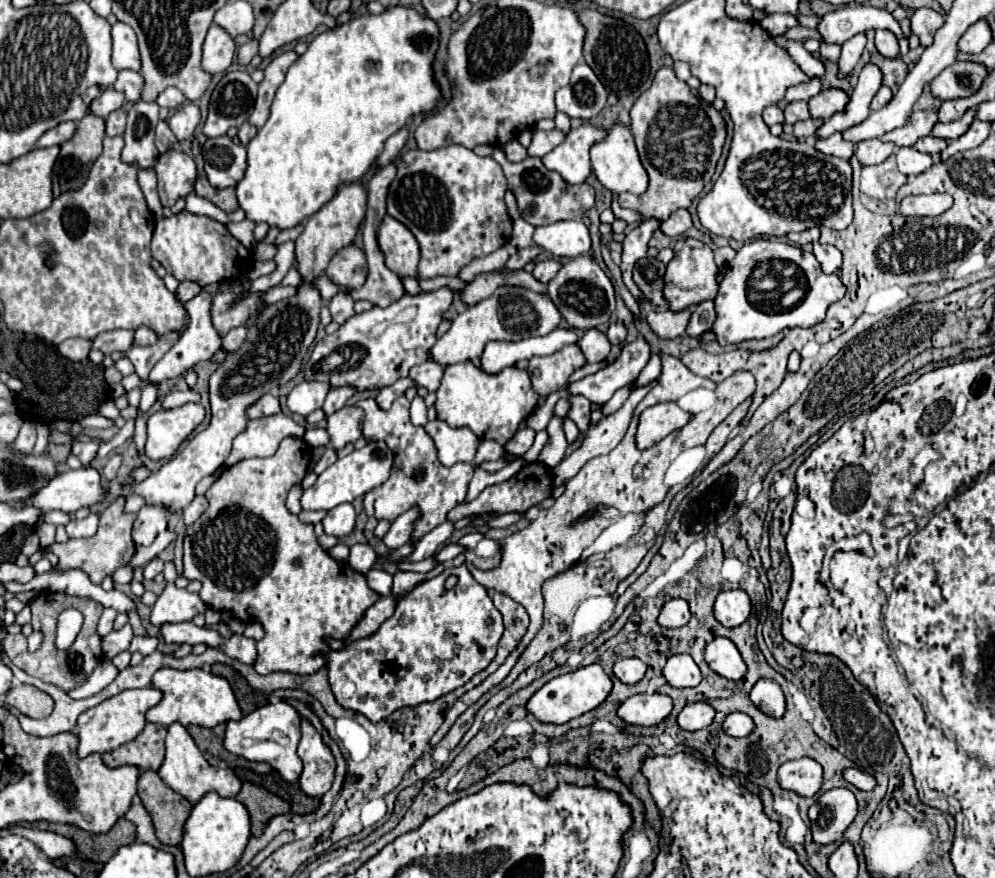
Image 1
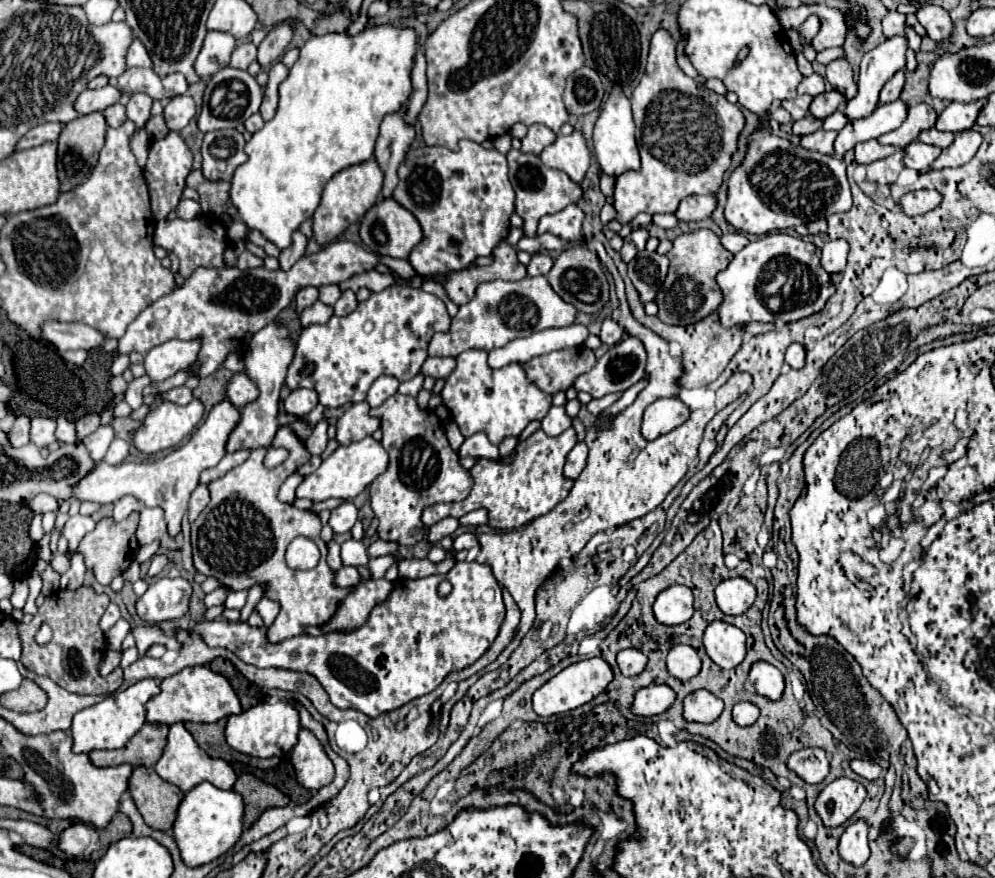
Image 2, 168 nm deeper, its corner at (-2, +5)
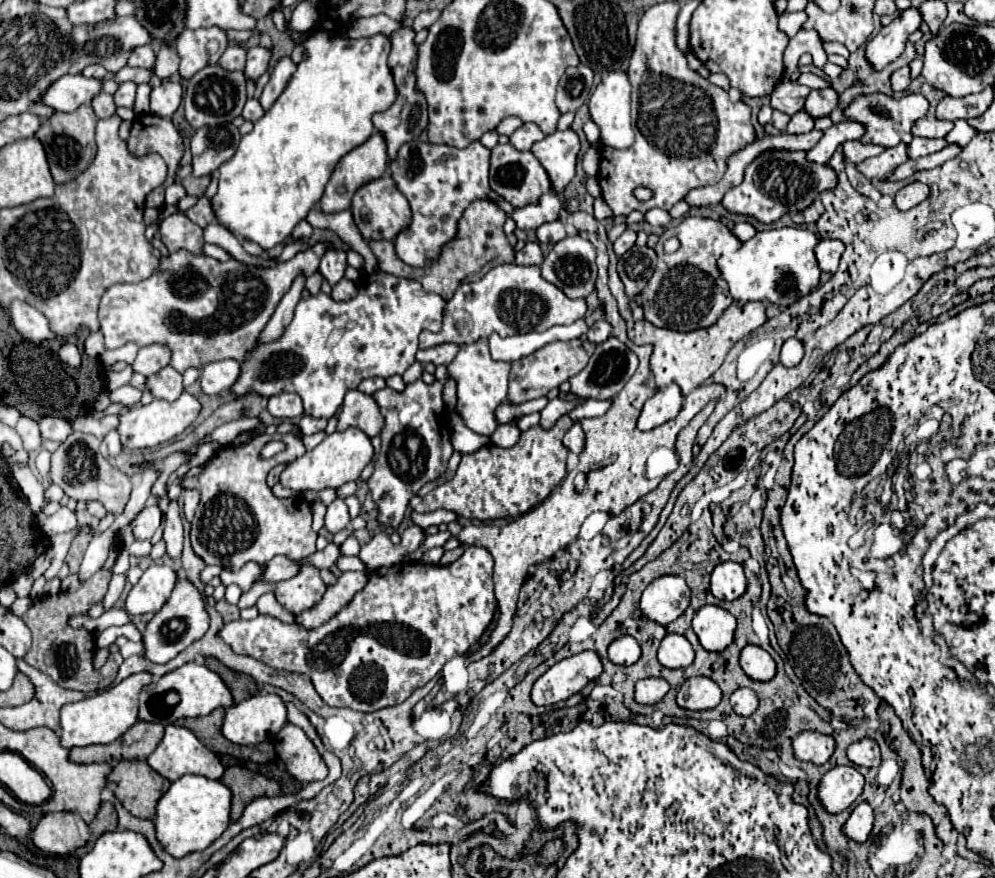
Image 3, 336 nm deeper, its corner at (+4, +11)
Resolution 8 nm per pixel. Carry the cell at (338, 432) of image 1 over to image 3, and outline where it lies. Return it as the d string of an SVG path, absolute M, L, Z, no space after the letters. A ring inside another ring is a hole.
M350 391L344 397L342 409L338 413L338 429L344 431L348 427L362 429L368 437L374 437L382 429L382 415L378 409L378 403L372 395Z

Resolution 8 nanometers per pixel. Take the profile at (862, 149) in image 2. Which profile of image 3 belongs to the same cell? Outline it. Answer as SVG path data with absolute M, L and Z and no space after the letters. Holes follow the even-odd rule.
M846 141L844 143L844 157L852 163L862 163L868 157L880 155L884 151L884 147L880 145L866 145L862 141Z

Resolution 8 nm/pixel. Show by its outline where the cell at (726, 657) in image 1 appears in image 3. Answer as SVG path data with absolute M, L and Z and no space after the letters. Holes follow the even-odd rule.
M704 605L700 611L696 611L692 629L706 651L722 653L734 643L736 619L722 607Z

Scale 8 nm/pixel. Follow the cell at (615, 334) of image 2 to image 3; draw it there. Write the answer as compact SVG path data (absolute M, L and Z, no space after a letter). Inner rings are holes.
M600 319L600 321L596 321L590 329L588 329L588 341L592 341L592 343L602 343L602 341L606 341L608 337L610 337L610 333L612 333L612 325L606 321L606 319Z

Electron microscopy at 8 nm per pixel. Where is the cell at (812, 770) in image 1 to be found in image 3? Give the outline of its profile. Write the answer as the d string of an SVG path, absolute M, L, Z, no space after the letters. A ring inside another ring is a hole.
M802 731L794 743L794 757L800 761L810 761L814 765L824 765L834 753L834 739L816 731Z

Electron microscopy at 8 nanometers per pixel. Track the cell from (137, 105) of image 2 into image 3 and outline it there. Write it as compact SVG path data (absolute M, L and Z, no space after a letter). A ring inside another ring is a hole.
M122 83L118 91L114 93L114 103L118 107L132 109L134 107L134 97L136 97L136 83Z

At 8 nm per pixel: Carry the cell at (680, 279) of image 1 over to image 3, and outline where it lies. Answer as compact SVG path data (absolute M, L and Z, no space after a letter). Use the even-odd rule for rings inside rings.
M686 217L682 223L668 227L654 251L658 253L658 265L648 281L648 285L642 289L642 307L644 307L644 319L654 323L656 327L676 329L676 331L692 331L706 325L712 325L722 311L732 303L730 293L726 289L726 281L722 281L716 259L730 249L738 249L742 245L728 227L724 227L720 221L704 219L704 217ZM670 237L680 239L680 249L676 253L664 253L664 241Z

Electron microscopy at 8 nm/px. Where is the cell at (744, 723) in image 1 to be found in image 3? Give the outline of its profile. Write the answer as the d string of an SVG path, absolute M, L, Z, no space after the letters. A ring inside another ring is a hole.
M744 687L744 689L738 689L738 691L732 693L730 705L732 705L734 713L738 713L742 717L748 717L748 715L752 715L756 711L758 697L756 697L756 693L752 689L746 689Z

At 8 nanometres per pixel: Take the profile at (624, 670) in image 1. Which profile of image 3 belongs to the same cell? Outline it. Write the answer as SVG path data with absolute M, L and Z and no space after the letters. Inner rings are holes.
M622 635L608 647L608 657L616 665L632 665L640 659L640 645L634 637Z

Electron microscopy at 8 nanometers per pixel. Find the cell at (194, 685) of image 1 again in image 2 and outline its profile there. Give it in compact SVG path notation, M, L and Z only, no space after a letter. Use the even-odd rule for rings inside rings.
M196 665L196 667L182 669L180 673L166 677L160 683L160 693L154 695L146 703L146 721L164 723L164 725L186 723L186 721L214 723L214 721L220 721L222 717L230 717L240 711L242 711L240 701L238 701L234 689L230 687L228 679L220 673L214 673L206 665Z

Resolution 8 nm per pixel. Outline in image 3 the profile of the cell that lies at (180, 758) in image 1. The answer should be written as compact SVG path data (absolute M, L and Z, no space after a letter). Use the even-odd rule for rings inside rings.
M176 725L166 727L164 739L156 747L156 751L148 757L148 765L156 773L166 777L168 781L178 781L182 775L188 775L188 773L202 775L208 779L220 779L224 775L224 767L222 767L220 759L206 745L202 745L192 731L188 731L186 727L176 727Z

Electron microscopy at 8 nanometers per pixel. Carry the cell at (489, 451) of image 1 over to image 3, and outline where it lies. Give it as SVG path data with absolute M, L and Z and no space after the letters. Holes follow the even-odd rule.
M506 423L506 425L500 425L500 427L492 433L490 441L492 441L494 445L498 445L498 447L508 449L508 447L514 447L514 445L518 443L518 437L520 437L520 429L516 427L516 423Z

